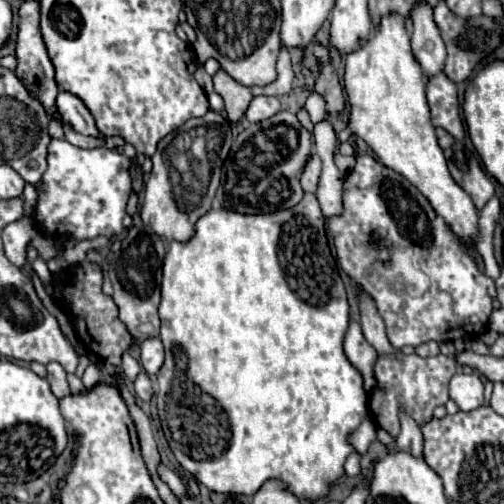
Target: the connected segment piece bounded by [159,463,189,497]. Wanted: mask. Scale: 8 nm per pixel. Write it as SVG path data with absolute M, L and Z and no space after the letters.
M163 463L159 465L159 475L161 479L171 487L171 491L177 495L177 497L189 497L187 493L187 487L183 485L183 481L179 479L179 475L175 475L171 469L167 469Z

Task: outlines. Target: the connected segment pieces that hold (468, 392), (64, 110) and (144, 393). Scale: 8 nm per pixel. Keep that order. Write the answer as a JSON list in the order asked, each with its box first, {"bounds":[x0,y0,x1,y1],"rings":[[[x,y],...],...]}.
[{"bounds":[449,373,483,411],"rings":[[[455,373],[449,383],[449,397],[461,411],[473,411],[483,405],[483,383],[477,373]]]},{"bounds":[57,91,99,137],"rings":[[[61,91],[57,95],[57,109],[63,115],[63,121],[71,123],[77,133],[91,135],[91,137],[99,135],[99,129],[95,127],[93,115],[89,113],[89,109],[85,107],[85,103],[77,95]]]},{"bounds":[135,371,153,401],"rings":[[[141,371],[135,379],[135,395],[143,401],[151,401],[153,397],[153,387],[151,387],[151,379],[147,377],[145,371]]]}]

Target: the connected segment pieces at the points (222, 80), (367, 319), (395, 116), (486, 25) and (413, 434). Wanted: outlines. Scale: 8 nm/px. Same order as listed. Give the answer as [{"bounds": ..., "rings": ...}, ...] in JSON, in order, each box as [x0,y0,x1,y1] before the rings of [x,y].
[{"bounds":[213,69,253,123],"rings":[[[223,69],[213,77],[215,83],[215,91],[223,97],[225,101],[225,111],[227,111],[227,119],[231,123],[239,123],[245,115],[245,109],[249,107],[249,101],[253,99],[249,87],[237,83],[233,77],[229,77]]]},{"bounds":[359,295,397,355],"rings":[[[361,295],[359,299],[359,309],[361,309],[361,327],[363,327],[363,335],[369,341],[369,345],[373,345],[373,349],[379,355],[393,355],[397,353],[391,345],[391,341],[387,339],[385,333],[385,323],[379,317],[373,301],[367,295]]]},{"bounds":[345,11,479,243],"rings":[[[395,11],[381,15],[379,21],[373,23],[365,43],[347,55],[345,91],[351,105],[351,123],[347,129],[365,139],[385,167],[401,173],[413,183],[459,239],[465,243],[475,239],[479,211],[471,197],[449,175],[429,115],[425,75],[413,57],[407,19],[403,15]]]},{"bounds":[435,1,501,81],"rings":[[[439,1],[437,7],[435,7],[435,23],[439,25],[443,41],[447,45],[447,61],[445,61],[443,71],[451,81],[465,81],[471,75],[471,69],[477,63],[481,63],[487,55],[491,55],[495,51],[495,47],[499,45],[499,41],[501,41],[501,27],[491,17],[479,15],[479,17],[473,17],[469,21],[457,19],[447,9],[445,1]]]},{"bounds":[395,407,423,457],"rings":[[[401,407],[399,421],[401,421],[401,431],[395,437],[397,447],[415,457],[421,457],[423,455],[423,435],[421,435],[419,425],[409,417],[409,413],[405,413],[405,407]]]}]

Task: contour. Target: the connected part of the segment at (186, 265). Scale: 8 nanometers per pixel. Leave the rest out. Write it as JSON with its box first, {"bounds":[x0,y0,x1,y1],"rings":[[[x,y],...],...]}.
{"bounds":[157,193,367,501],"rings":[[[305,193],[297,207],[291,211],[281,211],[273,215],[239,215],[227,209],[209,211],[197,221],[195,235],[187,243],[169,243],[167,257],[163,261],[165,277],[161,281],[161,341],[165,345],[165,363],[159,369],[159,393],[157,409],[161,427],[165,433],[171,451],[183,469],[187,469],[199,483],[215,493],[237,493],[237,495],[255,495],[261,485],[269,479],[279,479],[287,485],[287,491],[303,501],[319,501],[327,497],[329,487],[335,479],[345,475],[345,461],[355,451],[349,443],[349,435],[361,425],[367,417],[367,393],[363,389],[363,379],[357,369],[349,363],[343,351],[343,337],[349,327],[349,303],[345,295],[343,281],[337,271],[337,263],[331,255],[327,235],[325,235],[325,217],[319,209],[319,203],[311,193]]]}

